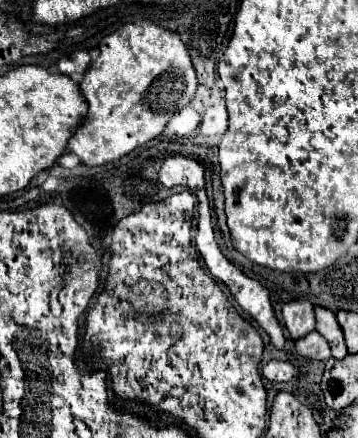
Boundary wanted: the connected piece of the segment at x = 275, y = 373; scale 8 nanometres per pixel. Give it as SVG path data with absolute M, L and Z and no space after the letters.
M269 360L261 370L267 380L275 380L275 382L289 382L297 376L297 368L293 368L289 362L283 360Z

